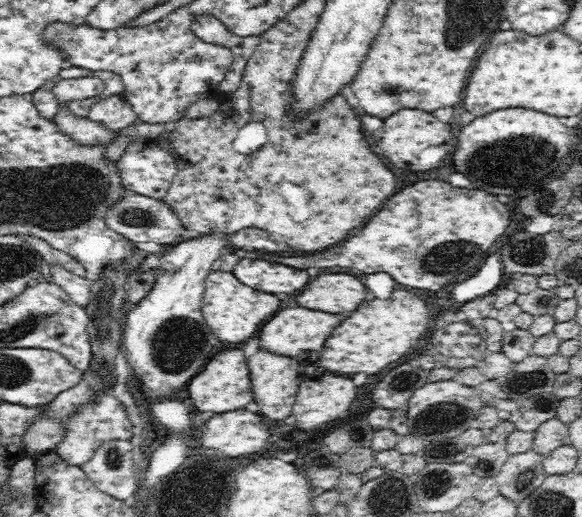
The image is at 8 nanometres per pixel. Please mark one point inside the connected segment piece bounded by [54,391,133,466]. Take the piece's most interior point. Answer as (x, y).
(103, 418)

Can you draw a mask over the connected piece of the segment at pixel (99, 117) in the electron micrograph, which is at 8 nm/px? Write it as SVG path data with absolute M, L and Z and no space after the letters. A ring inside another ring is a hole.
M112 95L99 100L89 108L88 116L94 122L104 123L114 133L126 129L138 119L124 95Z

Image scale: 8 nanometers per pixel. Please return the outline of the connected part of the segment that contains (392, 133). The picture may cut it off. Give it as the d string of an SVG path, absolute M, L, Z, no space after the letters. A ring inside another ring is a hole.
M400 110L386 118L378 146L382 148L382 154L388 156L390 162L394 162L398 168L408 168L414 172L424 172L440 166L440 162L456 148L450 136L450 126L442 124L436 116L424 110Z

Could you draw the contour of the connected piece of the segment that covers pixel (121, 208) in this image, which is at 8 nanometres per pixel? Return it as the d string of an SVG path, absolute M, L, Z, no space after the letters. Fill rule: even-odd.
M128 193L109 206L105 214L105 225L132 243L176 244L186 239L182 235L186 228L163 199L154 199L138 193Z

